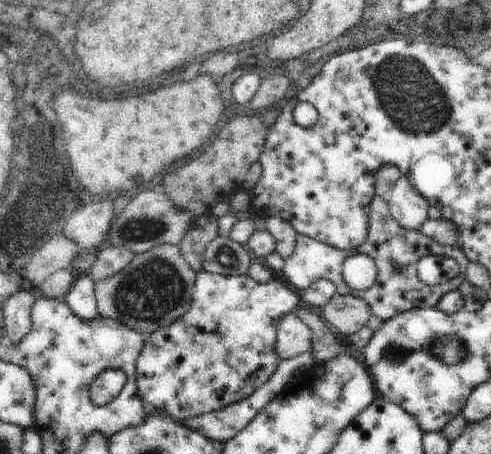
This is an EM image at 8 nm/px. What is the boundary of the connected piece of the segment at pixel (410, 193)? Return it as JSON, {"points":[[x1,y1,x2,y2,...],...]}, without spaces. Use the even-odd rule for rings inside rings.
{"points":[[399,178,393,188,389,190,387,198,389,216,397,222,399,228,409,232,419,232,421,224,429,220,427,210,431,208,425,198,421,198,415,188,407,182,407,178]]}

